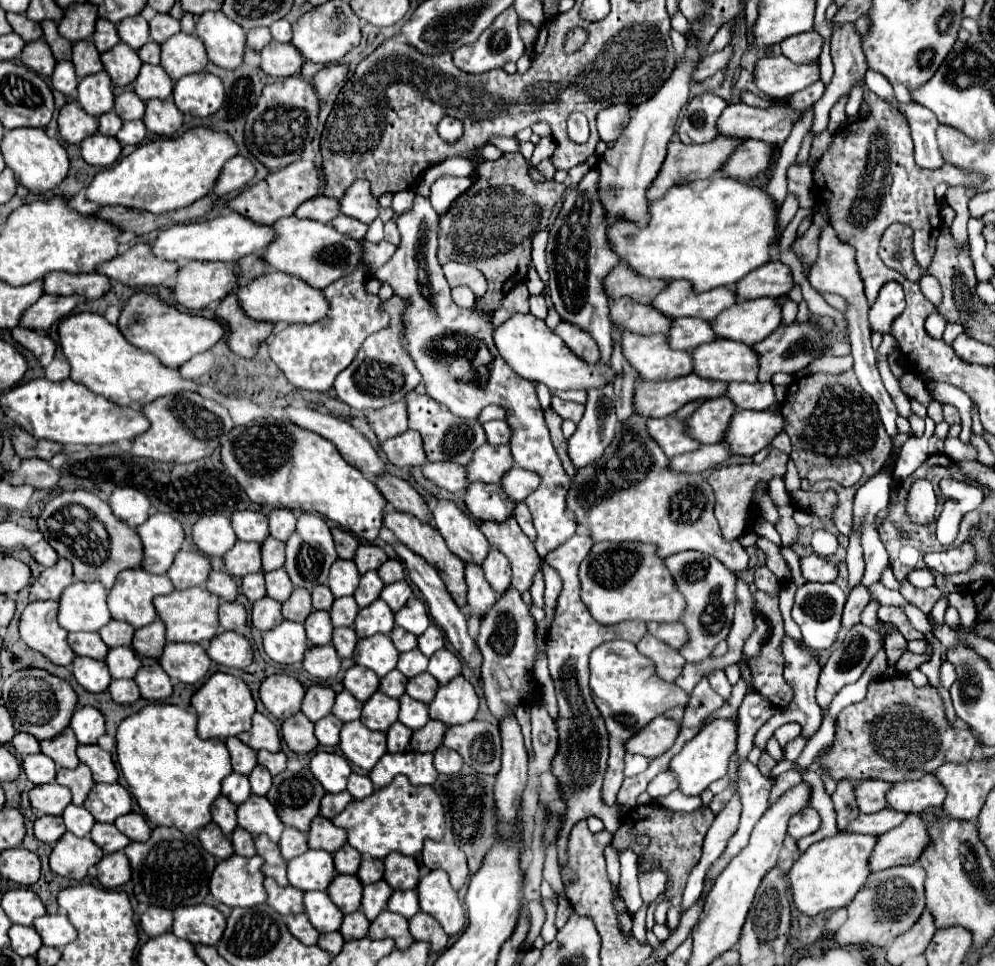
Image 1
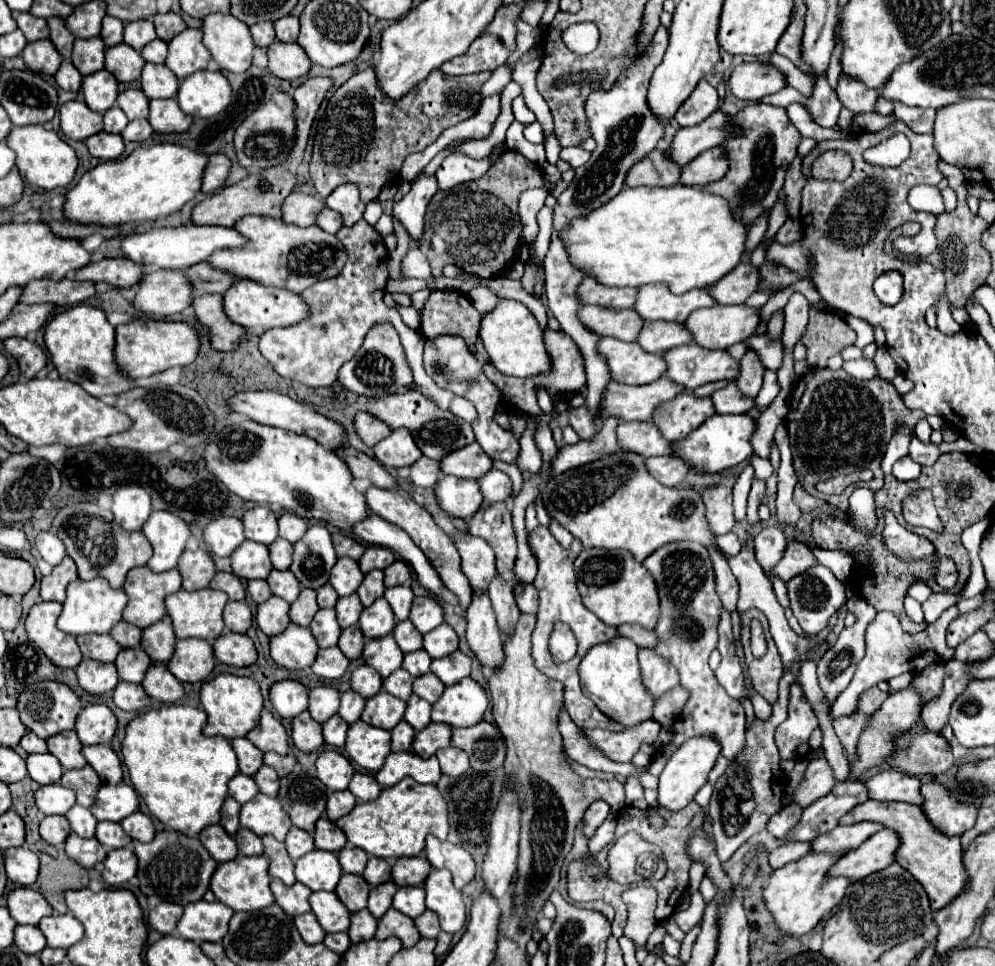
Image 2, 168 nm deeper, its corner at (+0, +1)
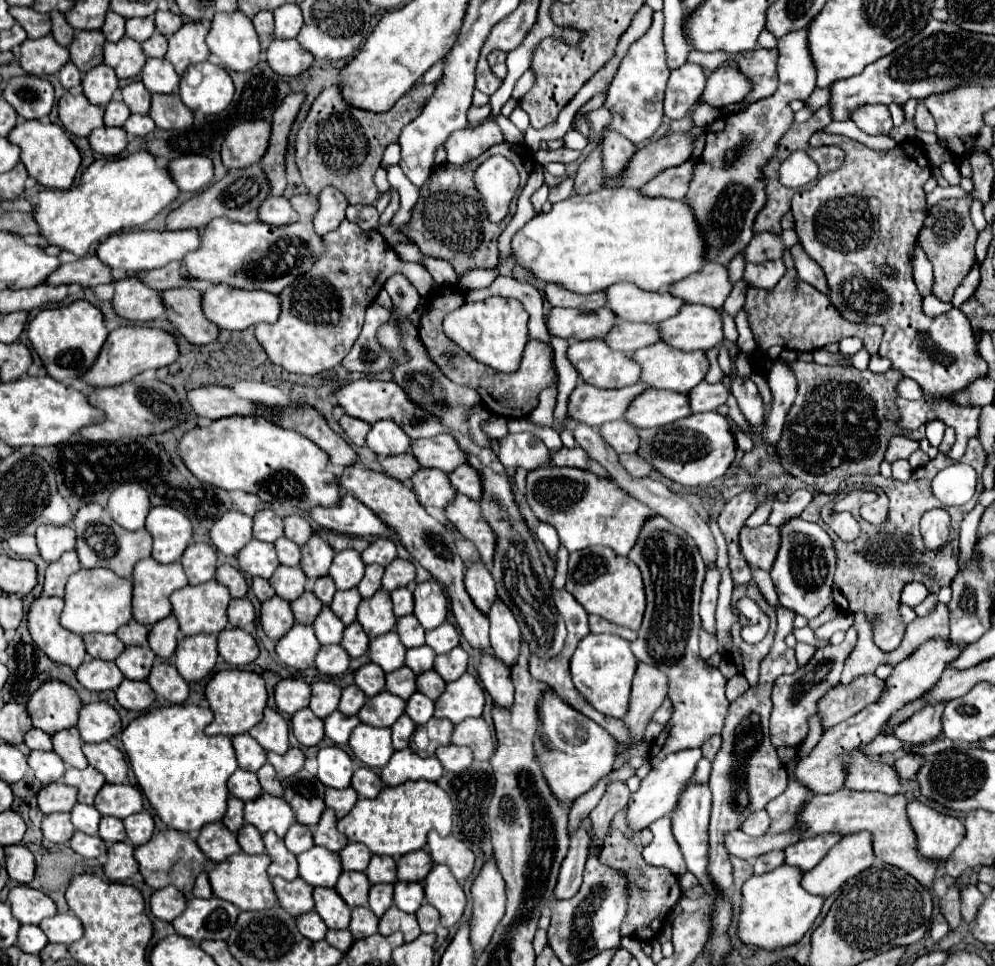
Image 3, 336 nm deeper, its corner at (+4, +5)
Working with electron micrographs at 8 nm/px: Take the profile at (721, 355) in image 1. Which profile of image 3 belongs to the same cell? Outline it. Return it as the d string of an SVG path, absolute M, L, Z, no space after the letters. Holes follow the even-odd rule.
M658 341L646 349L638 349L630 355L632 361L636 361L642 367L640 373L640 381L646 383L652 389L668 389L668 391L676 391L676 393L688 393L692 387L696 387L708 373L708 359L704 355L704 351L678 351L678 349L670 349L670 345Z

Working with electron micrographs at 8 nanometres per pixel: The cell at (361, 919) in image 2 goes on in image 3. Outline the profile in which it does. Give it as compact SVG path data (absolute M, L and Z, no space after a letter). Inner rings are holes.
M354 907L352 909L352 923L350 923L350 931L356 939L364 939L370 937L378 931L378 917L368 909L368 907Z

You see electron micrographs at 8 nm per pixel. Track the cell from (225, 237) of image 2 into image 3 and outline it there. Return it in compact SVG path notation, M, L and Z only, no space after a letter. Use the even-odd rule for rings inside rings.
M196 229L190 231L130 231L116 233L96 247L96 257L110 269L122 269L126 273L138 273L142 269L156 269L170 261L180 261L188 251L198 249L200 237Z

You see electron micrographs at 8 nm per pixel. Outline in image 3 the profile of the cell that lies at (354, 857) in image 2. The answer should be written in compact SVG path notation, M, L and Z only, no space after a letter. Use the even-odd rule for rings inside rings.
M348 843L340 851L344 871L366 871L370 857L372 857L370 849L366 849L366 845L362 845L362 843Z

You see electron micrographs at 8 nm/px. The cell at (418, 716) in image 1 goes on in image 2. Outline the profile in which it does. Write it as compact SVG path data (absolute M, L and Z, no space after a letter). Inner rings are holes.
M412 695L406 701L404 719L414 727L414 731L420 731L430 723L430 711L432 711L432 705L428 701L420 699L418 695Z

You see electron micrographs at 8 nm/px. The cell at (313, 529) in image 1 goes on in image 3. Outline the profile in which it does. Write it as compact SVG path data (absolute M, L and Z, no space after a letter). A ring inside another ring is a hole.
M312 535L312 539L302 547L300 567L310 579L318 579L328 575L332 557L334 557L334 549L330 549L330 543L318 535Z

